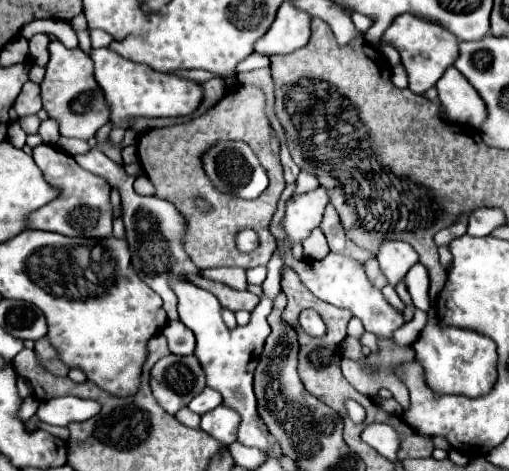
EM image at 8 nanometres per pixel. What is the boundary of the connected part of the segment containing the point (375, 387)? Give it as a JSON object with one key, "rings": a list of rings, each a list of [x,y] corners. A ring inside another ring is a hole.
{"rings":[[[381,341],[379,343],[379,353],[377,355],[369,355],[367,359],[363,361],[349,361],[347,357],[341,359],[341,371],[343,371],[343,377],[363,395],[367,397],[375,397],[379,389],[389,389],[392,393],[392,397],[403,407],[403,411],[407,410],[410,404],[410,396],[405,383],[399,379],[397,375],[397,367],[405,365],[407,361],[411,363],[415,359],[415,353],[411,347],[397,347],[393,341]]]}

